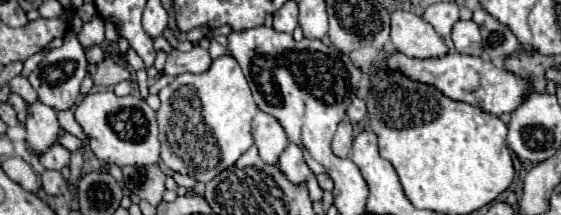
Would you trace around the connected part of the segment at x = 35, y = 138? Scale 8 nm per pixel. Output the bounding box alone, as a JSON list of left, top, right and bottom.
[26,101,58,155]

